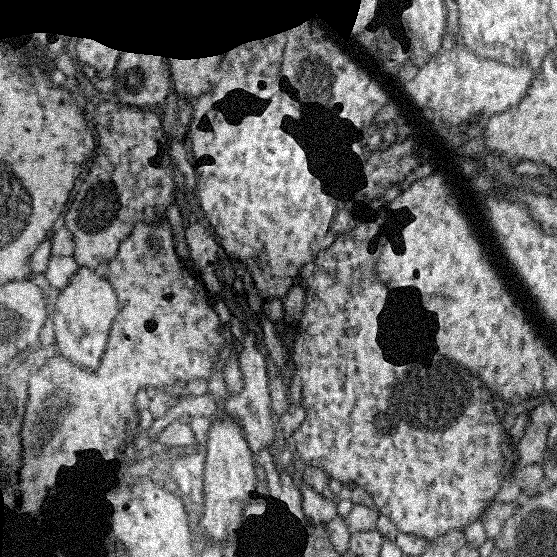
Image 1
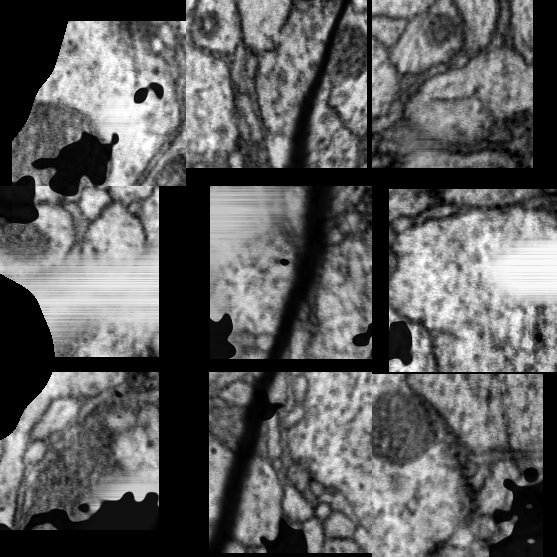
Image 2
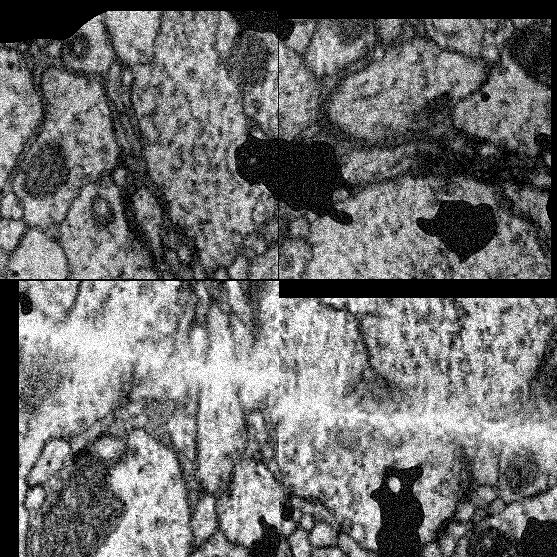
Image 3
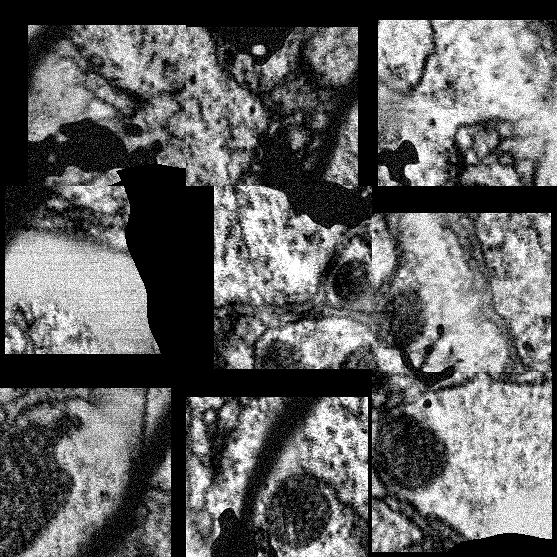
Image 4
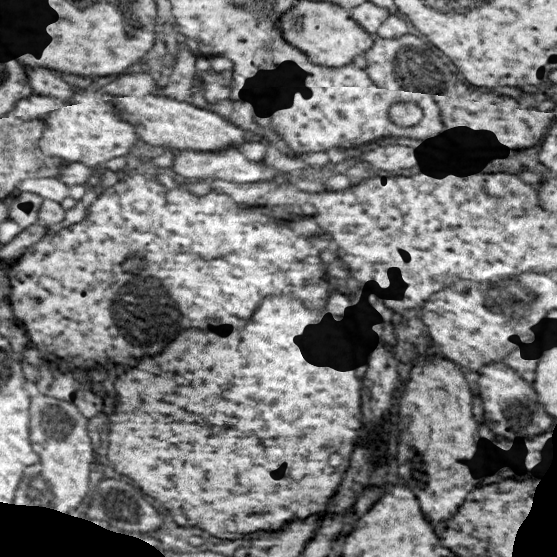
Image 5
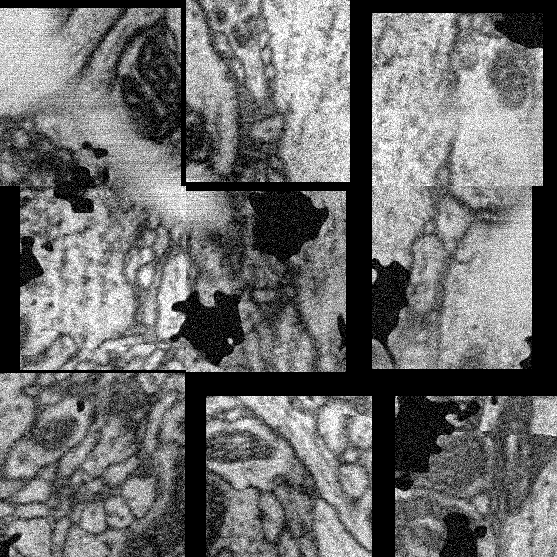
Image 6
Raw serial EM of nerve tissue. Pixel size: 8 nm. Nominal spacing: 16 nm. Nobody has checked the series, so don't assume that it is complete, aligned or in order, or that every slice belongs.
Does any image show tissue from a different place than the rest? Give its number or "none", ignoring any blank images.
6

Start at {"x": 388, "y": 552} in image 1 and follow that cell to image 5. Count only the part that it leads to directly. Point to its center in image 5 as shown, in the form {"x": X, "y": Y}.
{"x": 7, "y": 230}

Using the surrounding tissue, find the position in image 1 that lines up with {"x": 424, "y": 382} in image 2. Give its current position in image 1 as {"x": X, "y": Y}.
{"x": 452, "y": 345}

